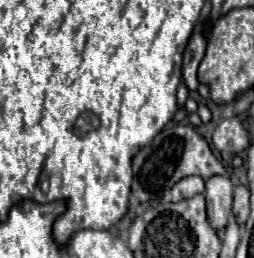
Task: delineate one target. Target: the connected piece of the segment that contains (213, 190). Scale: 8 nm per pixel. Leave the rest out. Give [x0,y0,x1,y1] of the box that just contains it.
[205,176,233,232]

